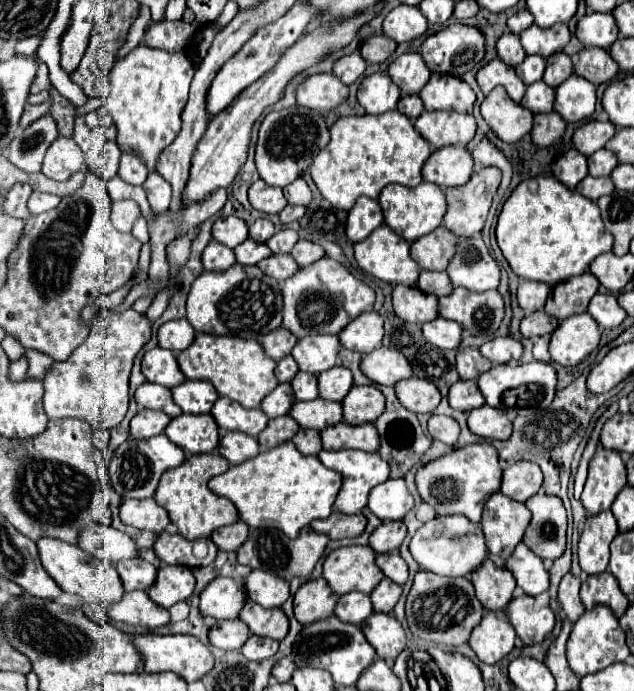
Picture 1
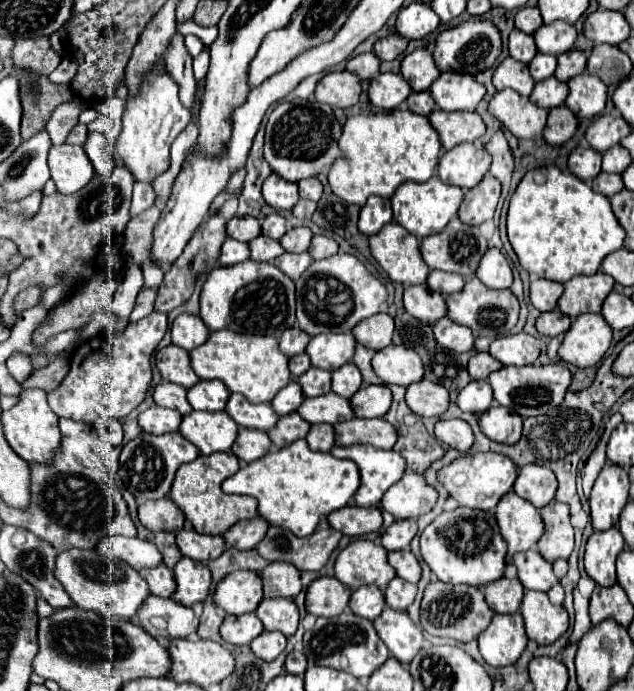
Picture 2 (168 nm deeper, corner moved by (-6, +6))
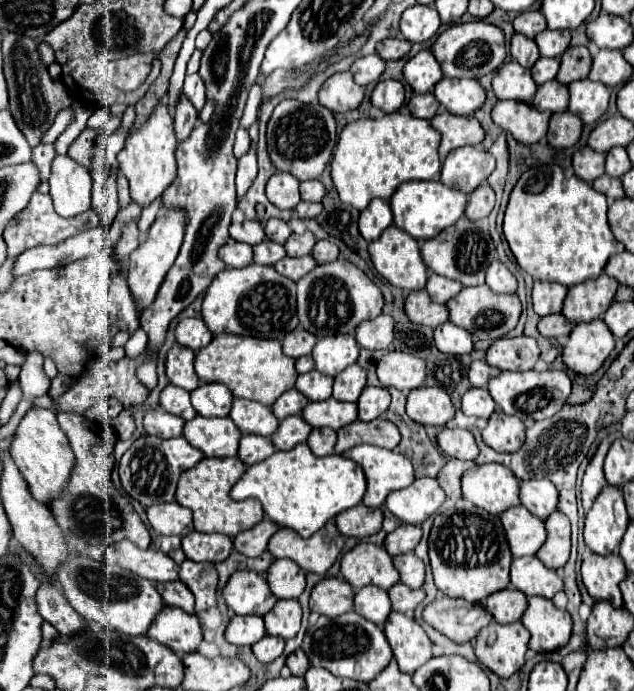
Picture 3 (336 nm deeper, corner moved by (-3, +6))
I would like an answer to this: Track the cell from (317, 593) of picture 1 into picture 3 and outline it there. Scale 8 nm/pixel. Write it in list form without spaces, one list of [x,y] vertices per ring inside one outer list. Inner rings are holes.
[[[323,578],[311,590],[309,608],[311,612],[337,618],[353,610],[353,588],[341,578]]]

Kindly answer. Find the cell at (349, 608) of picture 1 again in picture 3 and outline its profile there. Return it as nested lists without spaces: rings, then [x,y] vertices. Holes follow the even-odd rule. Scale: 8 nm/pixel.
[[[365,586],[355,592],[355,612],[363,616],[365,620],[371,620],[375,624],[383,624],[385,618],[391,612],[389,596],[379,586]]]

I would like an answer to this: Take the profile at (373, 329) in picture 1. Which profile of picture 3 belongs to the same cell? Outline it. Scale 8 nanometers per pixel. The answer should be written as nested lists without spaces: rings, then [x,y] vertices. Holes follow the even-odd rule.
[[[381,314],[371,322],[361,322],[355,330],[355,340],[367,350],[385,350],[393,342],[393,318]]]

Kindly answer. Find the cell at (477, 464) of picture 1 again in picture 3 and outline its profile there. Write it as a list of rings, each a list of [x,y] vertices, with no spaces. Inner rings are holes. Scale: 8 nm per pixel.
[[[475,464],[467,474],[463,474],[461,488],[465,500],[495,516],[509,506],[519,504],[519,480],[511,470],[507,470],[507,466]]]

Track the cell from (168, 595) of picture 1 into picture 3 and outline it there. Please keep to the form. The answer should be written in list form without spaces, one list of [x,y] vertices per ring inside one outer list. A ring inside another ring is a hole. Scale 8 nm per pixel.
[[[185,560],[179,566],[179,580],[193,592],[195,612],[203,612],[203,610],[215,606],[217,570],[211,562]]]

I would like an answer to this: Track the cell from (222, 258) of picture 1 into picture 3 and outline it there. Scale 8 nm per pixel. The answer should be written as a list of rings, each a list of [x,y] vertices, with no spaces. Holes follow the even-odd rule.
[[[229,240],[225,246],[221,246],[219,258],[231,268],[243,268],[243,266],[251,264],[253,250],[249,244],[239,244],[235,240]]]

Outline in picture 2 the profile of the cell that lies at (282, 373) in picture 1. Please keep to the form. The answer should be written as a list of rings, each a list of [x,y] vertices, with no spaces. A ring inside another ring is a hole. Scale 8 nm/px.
[[[298,354],[298,356],[290,358],[290,372],[292,372],[294,378],[298,378],[300,374],[304,374],[310,366],[312,366],[312,364],[310,364],[308,354]]]

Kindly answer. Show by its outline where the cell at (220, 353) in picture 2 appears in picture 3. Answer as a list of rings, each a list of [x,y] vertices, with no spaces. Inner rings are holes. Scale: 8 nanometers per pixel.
[[[235,334],[213,336],[211,344],[195,354],[195,372],[201,382],[221,382],[233,392],[233,396],[257,400],[265,406],[271,406],[283,392],[291,390],[297,378],[295,360],[283,354],[279,340]]]

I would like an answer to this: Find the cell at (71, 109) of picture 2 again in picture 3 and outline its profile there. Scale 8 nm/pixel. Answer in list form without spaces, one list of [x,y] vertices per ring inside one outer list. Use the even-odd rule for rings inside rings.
[[[39,144],[33,148],[33,162],[41,170],[41,180],[49,178],[53,158],[55,158],[55,144]]]

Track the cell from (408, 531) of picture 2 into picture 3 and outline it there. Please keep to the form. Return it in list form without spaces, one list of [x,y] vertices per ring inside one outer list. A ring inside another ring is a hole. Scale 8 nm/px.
[[[401,524],[397,530],[387,534],[383,546],[389,552],[389,556],[397,556],[397,554],[413,552],[413,548],[417,546],[419,540],[421,540],[421,526]]]

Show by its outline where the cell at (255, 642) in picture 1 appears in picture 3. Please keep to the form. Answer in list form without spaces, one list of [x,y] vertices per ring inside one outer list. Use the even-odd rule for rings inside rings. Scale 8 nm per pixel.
[[[263,636],[259,642],[253,644],[253,654],[259,662],[273,662],[281,656],[285,648],[285,640],[279,636]]]

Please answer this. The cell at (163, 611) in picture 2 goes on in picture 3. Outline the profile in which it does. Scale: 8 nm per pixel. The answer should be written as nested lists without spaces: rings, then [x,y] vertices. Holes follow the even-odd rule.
[[[165,606],[159,610],[159,618],[151,622],[147,636],[169,646],[175,654],[195,652],[203,640],[197,614],[183,614],[183,610],[175,610],[175,606]]]

